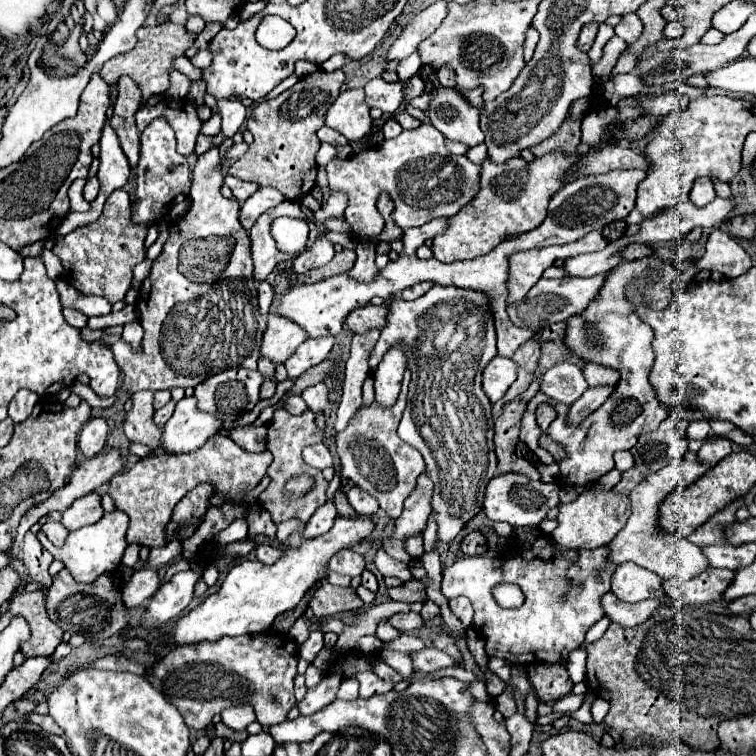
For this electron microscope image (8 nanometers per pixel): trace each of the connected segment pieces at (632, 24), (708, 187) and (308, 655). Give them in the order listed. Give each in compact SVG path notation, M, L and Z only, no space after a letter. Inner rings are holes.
M627 13L621 17L619 25L615 25L615 35L621 37L627 45L635 43L635 39L639 39L643 31L643 25L641 25L641 19L635 15L635 13Z
M699 177L699 179L695 179L689 199L691 199L693 205L699 205L699 207L703 207L703 205L707 205L711 199L715 199L715 189L713 189L711 179L709 179L709 177Z
M311 631L309 639L307 639L303 645L299 645L299 655L301 655L305 661L311 663L321 649L323 649L323 633L321 633L321 631Z

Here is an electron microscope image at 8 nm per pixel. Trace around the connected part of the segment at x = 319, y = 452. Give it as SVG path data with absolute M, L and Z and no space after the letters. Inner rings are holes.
M325 443L305 447L303 459L305 459L305 463L309 463L311 467L317 467L317 469L325 469L325 467L333 465L333 457L331 457L329 449L325 447Z

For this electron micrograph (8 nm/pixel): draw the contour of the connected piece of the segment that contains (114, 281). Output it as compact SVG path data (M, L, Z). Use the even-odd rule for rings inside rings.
M123 189L113 191L109 195L107 203L105 203L103 215L93 225L77 229L77 231L57 239L57 243L53 247L53 253L59 257L59 261L63 265L61 279L67 281L71 287L79 289L79 293L83 293L83 295L101 295L109 303L121 301L125 297L125 293L129 291L129 285L131 285L131 279L133 279L131 269L137 263L141 263L143 257L145 257L145 247L143 247L145 235L147 235L147 225L135 225L131 221L131 199L129 199L127 191L123 191Z

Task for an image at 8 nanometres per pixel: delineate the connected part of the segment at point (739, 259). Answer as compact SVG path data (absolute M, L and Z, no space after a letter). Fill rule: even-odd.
M713 229L709 233L703 259L697 262L697 268L721 271L725 277L733 279L751 269L751 259L731 235L721 229Z

